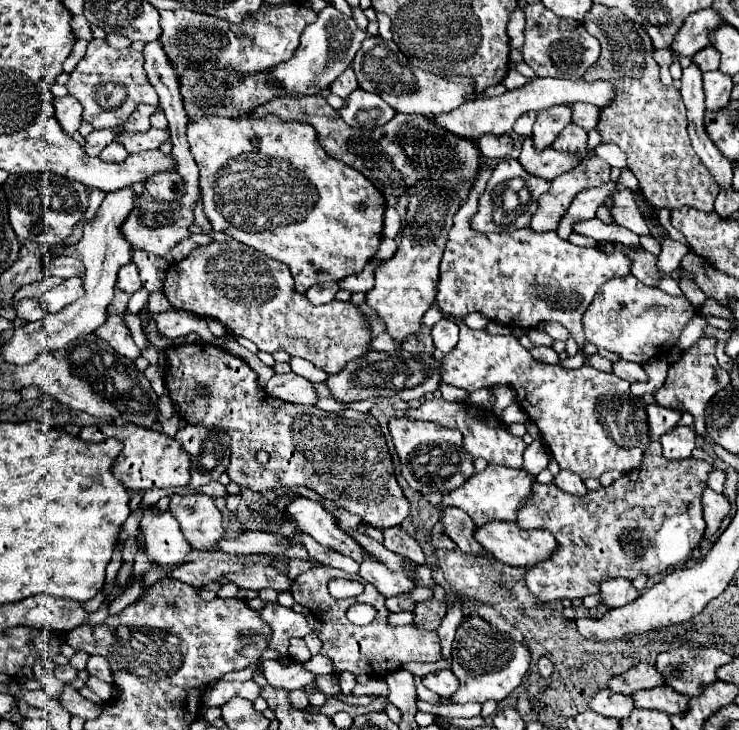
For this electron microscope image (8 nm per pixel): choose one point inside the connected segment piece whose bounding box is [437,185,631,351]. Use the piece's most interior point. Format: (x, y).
(520, 279)

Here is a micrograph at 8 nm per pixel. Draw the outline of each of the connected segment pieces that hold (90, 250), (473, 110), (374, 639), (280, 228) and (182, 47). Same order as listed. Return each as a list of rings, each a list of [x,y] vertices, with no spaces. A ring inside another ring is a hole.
[[[131,187],[105,193],[105,199],[103,199],[101,207],[97,209],[95,219],[89,221],[83,229],[81,241],[71,247],[65,247],[65,245],[59,247],[61,255],[73,255],[75,259],[79,259],[83,263],[85,271],[83,271],[81,279],[83,279],[85,295],[81,299],[77,299],[75,303],[71,303],[69,307],[65,307],[57,315],[45,315],[43,319],[39,319],[35,323],[25,323],[25,327],[15,329],[11,341],[7,341],[7,345],[3,347],[5,349],[3,357],[7,363],[15,363],[15,365],[29,363],[39,353],[51,351],[51,349],[61,349],[61,347],[69,345],[73,339],[93,333],[97,327],[101,327],[101,323],[105,323],[107,307],[113,299],[113,291],[115,291],[115,283],[117,283],[117,273],[123,265],[127,265],[131,261],[131,253],[133,253],[133,249],[129,247],[129,243],[123,239],[123,235],[119,231],[121,221],[127,219],[129,211],[133,209],[133,203],[135,203],[135,191]]]
[[[535,77],[533,83],[529,83],[523,89],[515,89],[515,91],[507,91],[501,97],[479,97],[475,101],[467,101],[465,105],[445,113],[445,115],[437,115],[431,117],[429,121],[433,125],[437,125],[439,129],[445,129],[461,139],[473,139],[477,141],[483,133],[491,133],[491,135],[509,135],[513,131],[515,121],[527,113],[527,111],[541,111],[545,107],[553,107],[553,105],[565,105],[565,103],[575,103],[575,101],[585,101],[585,103],[593,103],[597,107],[605,107],[611,103],[615,95],[615,89],[611,83],[605,81],[593,81],[587,83],[583,79],[579,81],[565,81],[565,79],[545,79],[545,77]]]
[[[317,567],[317,569],[309,569],[309,571],[301,573],[291,587],[295,601],[319,617],[319,623],[323,625],[321,635],[319,635],[319,639],[323,641],[321,655],[325,655],[333,661],[335,671],[351,671],[353,675],[367,673],[369,677],[383,677],[385,673],[397,671],[401,667],[401,663],[407,663],[407,661],[437,661],[437,659],[441,659],[441,645],[439,645],[437,633],[415,627],[415,625],[403,625],[403,627],[389,625],[387,623],[389,611],[385,607],[385,599],[369,583],[365,583],[365,581],[361,583],[365,587],[365,591],[357,597],[333,599],[327,591],[327,581],[335,579],[335,577],[357,579],[349,573],[333,569],[333,567]],[[355,603],[369,603],[375,607],[377,615],[369,625],[359,627],[347,619],[347,609]]]
[[[207,115],[205,119],[199,121],[189,121],[187,125],[187,141],[191,145],[193,157],[199,165],[199,183],[201,183],[201,193],[203,193],[203,213],[209,219],[213,231],[227,233],[231,239],[237,239],[273,259],[279,259],[281,263],[289,265],[293,279],[295,279],[295,291],[305,293],[311,285],[321,283],[321,281],[341,281],[349,275],[361,273],[365,263],[375,255],[381,239],[383,239],[383,213],[385,213],[385,197],[375,189],[375,185],[365,179],[359,171],[353,167],[329,157],[325,149],[317,141],[317,133],[311,125],[305,123],[281,123],[277,117],[269,115],[265,119],[251,119],[251,117],[241,117],[241,119],[227,119],[219,115]]]
[[[291,1],[285,5],[267,5],[263,3],[257,13],[249,15],[245,23],[229,23],[205,13],[193,13],[185,9],[159,11],[161,15],[161,45],[167,53],[177,77],[185,67],[213,67],[223,71],[233,71],[237,75],[261,73],[293,57],[299,47],[299,37],[303,29],[317,19],[317,13],[307,7],[303,1]]]

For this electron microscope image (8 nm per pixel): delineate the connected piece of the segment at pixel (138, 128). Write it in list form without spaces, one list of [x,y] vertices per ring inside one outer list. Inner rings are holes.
[[[141,105],[141,107],[137,107],[135,111],[133,111],[133,115],[129,117],[129,121],[121,127],[121,131],[129,131],[129,133],[143,133],[143,131],[147,131],[151,125],[149,125],[149,117],[153,115],[153,113],[157,113],[157,111],[161,111],[161,107],[157,105],[157,107],[149,107],[149,105]]]

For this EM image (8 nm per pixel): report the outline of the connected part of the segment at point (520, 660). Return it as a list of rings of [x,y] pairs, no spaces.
[[[465,617],[455,633],[451,651],[451,671],[459,679],[459,689],[449,697],[451,703],[485,703],[489,699],[503,701],[513,689],[519,687],[529,669],[529,651],[505,635],[495,635],[495,629],[479,617]]]

